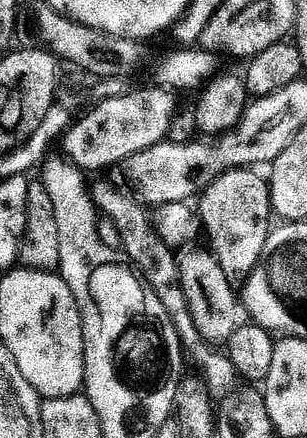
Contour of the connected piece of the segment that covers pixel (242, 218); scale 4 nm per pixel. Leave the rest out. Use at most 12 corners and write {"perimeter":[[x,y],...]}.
{"perimeter":[[269,184],[203,201],[210,251],[229,277],[259,266],[270,230]]}

